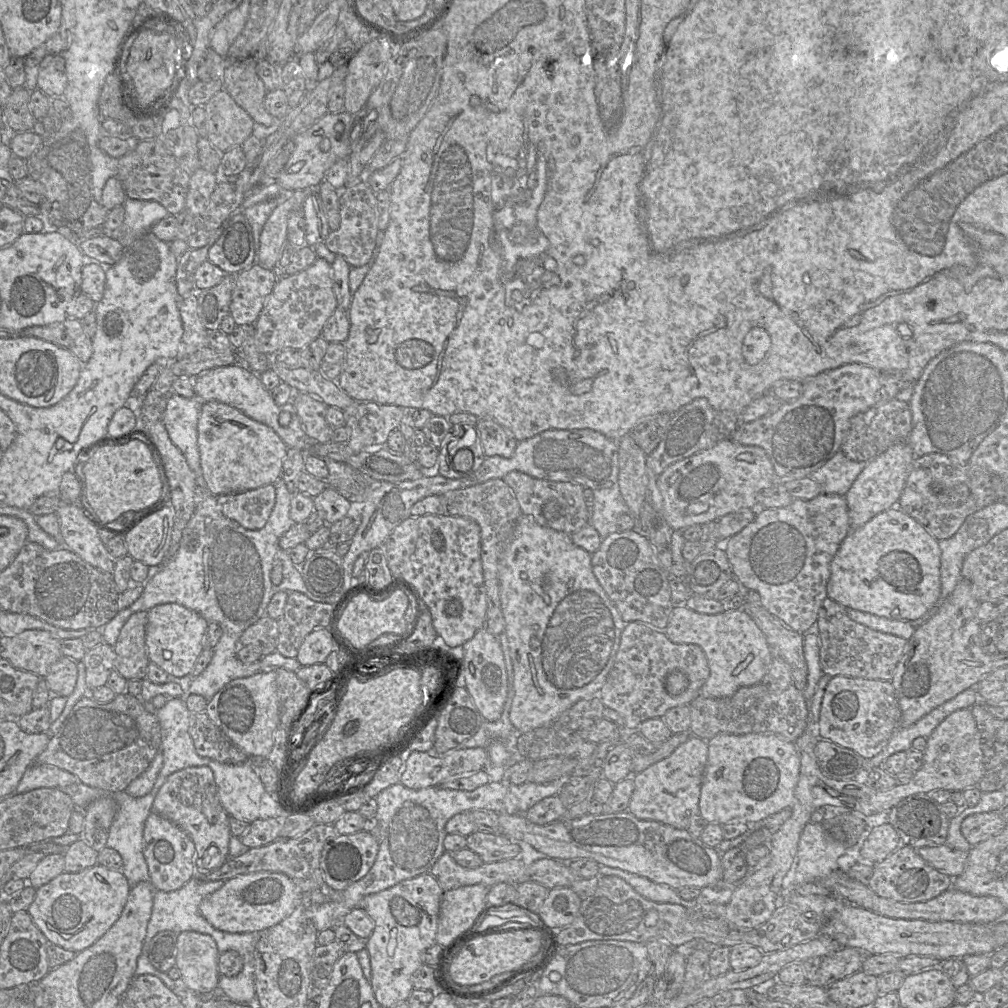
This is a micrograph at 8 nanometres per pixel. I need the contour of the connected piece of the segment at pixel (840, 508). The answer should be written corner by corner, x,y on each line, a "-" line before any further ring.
821,493
813,499
794,499
789,505
780,508
758,508
754,520
743,528
739,533
730,537
722,543
722,550
725,551
728,561
732,567
734,578
745,589
753,589
760,595
761,605
773,616
777,617
783,624
792,630
804,635
810,629
814,629
818,619
818,611
827,596
827,583
830,578
830,563
838,551
842,541
851,531
851,523
847,502
844,496

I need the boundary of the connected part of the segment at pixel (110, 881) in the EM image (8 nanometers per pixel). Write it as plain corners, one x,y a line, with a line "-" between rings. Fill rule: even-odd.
96,864
77,873
64,871
38,888
27,911
50,943
78,953
94,944
118,920
130,889
122,871

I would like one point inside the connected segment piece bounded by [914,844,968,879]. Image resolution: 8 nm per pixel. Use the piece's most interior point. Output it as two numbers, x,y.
947,860

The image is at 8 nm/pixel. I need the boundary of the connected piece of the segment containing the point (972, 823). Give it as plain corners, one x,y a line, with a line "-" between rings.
982,812
966,817
961,824
961,832
975,846
1001,832
1006,825
999,812

